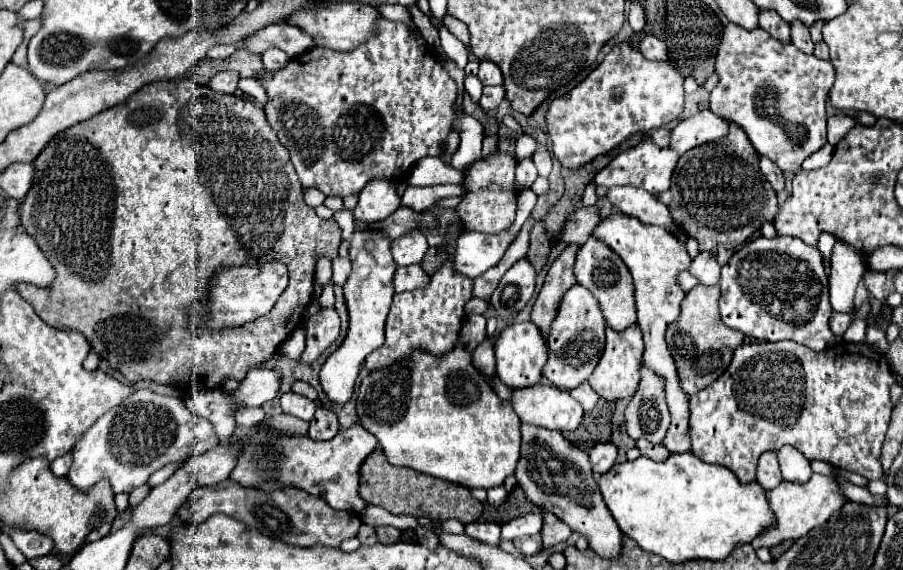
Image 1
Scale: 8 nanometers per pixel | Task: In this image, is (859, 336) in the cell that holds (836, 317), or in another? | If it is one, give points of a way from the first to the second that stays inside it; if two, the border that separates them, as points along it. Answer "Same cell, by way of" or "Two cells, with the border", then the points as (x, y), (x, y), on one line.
Two cells, with the border (841, 339), (843, 337), (843, 334), (847, 331), (847, 328), (849, 328), (849, 326), (854, 322), (855, 316)

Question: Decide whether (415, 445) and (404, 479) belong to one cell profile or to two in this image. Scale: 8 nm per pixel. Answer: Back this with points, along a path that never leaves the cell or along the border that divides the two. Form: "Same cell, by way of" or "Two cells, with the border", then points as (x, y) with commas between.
Two cells, with the border (380, 447), (382, 447), (389, 464), (393, 466), (407, 467), (408, 469), (417, 470), (417, 472), (429, 474), (429, 476), (460, 485)

